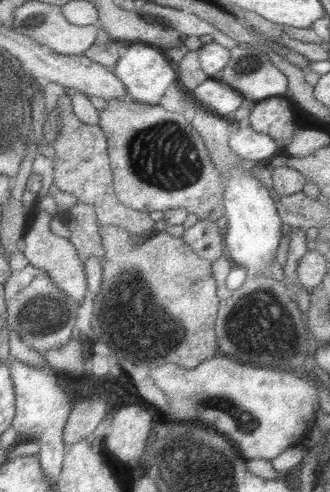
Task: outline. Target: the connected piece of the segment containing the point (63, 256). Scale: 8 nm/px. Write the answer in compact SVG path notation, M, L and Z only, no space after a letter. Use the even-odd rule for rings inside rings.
M37 211L37 215L33 217L33 221L23 237L23 255L29 261L29 265L45 271L51 277L51 281L57 285L57 289L65 293L65 297L79 303L87 295L87 277L85 277L83 261L79 259L77 249L69 239L57 237L49 231L49 221L51 221L49 213Z

